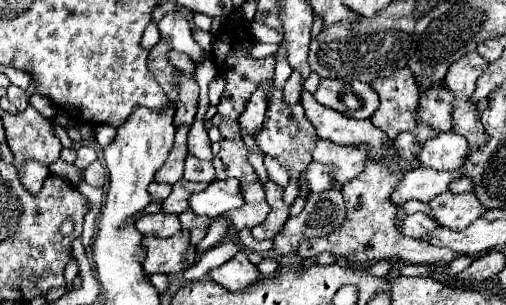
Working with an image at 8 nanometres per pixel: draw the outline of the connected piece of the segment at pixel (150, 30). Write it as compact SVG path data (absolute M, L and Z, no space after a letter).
M152 20L152 22L146 26L146 30L144 30L144 36L142 36L142 46L148 50L148 48L152 48L158 40L160 40L160 30L158 30L156 22Z

